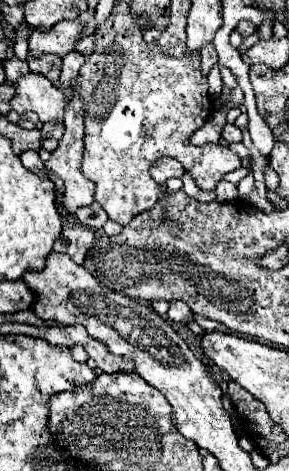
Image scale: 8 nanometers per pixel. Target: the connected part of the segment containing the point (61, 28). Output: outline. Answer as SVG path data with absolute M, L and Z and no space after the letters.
M64 20L60 24L54 24L54 28L46 32L38 32L38 28L32 28L28 38L28 54L34 58L40 58L42 54L56 54L62 58L70 50L74 50L76 38L82 28L84 24L80 24L78 20Z

